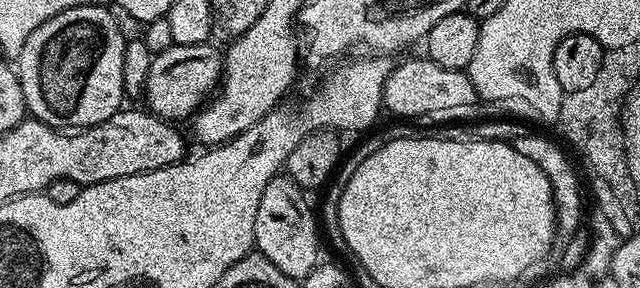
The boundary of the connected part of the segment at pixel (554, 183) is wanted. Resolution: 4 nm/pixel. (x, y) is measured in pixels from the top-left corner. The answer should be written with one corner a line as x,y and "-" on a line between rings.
526,131
522,137
511,143
515,151
519,151
519,155
527,155
527,159
531,159
531,163
535,163
551,183
553,208
557,211
557,227
553,235
553,246
547,254
547,261
559,269
557,271
572,271
584,259
586,250
582,247
587,246
590,240
585,197
581,194
581,177
577,174
572,159
549,137
540,137
533,131

